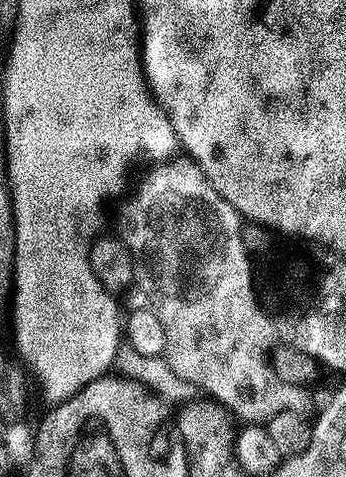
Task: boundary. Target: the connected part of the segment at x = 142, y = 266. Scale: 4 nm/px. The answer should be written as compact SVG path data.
M185 155L175 156L173 159L163 160L155 169L150 169L142 177L142 182L134 189L134 194L118 209L118 230L120 238L126 250L130 252L130 258L134 260L134 281L142 288L142 293L147 297L149 308L154 310L156 319L160 319L160 327L164 327L164 358L168 367L179 376L180 380L186 380L195 386L198 391L207 398L219 401L226 409L234 414L239 422L259 421L265 423L284 411L305 414L310 405L309 392L300 386L292 386L277 375L272 364L272 350L276 345L274 323L269 313L266 312L259 294L254 293L254 273L250 270L252 258L246 252L246 243L242 240L243 218L232 207L232 203L225 201L222 196L208 183L204 171L194 160Z

